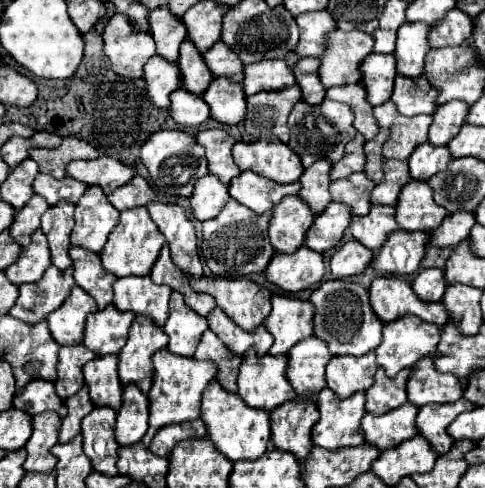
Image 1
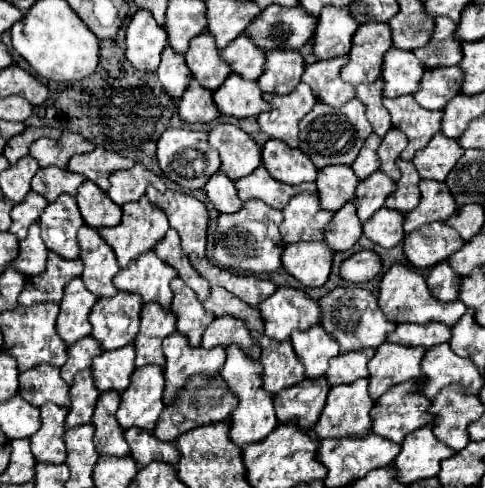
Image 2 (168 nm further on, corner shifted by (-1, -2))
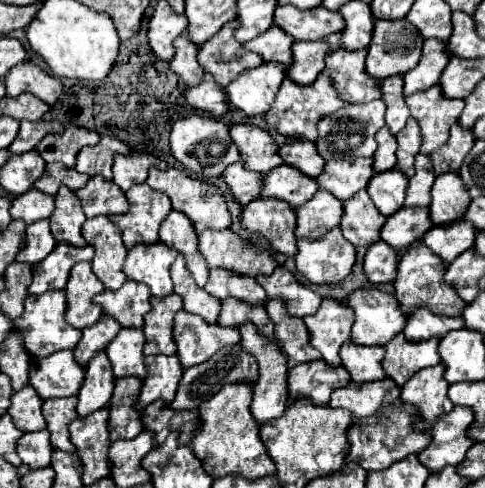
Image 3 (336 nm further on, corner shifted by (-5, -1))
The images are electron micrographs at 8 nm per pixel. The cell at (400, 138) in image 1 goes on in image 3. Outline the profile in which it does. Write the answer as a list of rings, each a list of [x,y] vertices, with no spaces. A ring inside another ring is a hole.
[[[441,85],[429,87],[425,91],[417,91],[405,97],[405,101],[411,109],[411,117],[419,121],[419,127],[423,133],[421,153],[427,153],[427,155],[449,139],[449,129],[453,123],[457,123],[465,107],[463,99],[443,97]]]

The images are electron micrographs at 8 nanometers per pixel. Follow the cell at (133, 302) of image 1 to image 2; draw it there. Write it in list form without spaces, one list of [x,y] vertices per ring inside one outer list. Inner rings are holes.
[[[147,252],[133,260],[129,268],[119,270],[113,284],[119,292],[139,294],[143,304],[157,302],[163,308],[169,308],[173,298],[169,284],[175,276],[177,272],[173,272],[173,268],[167,268],[167,264],[159,260],[155,252]]]

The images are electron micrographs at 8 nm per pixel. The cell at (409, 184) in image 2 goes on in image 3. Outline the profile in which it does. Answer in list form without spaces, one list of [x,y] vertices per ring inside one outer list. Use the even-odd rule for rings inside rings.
[[[419,153],[415,159],[415,169],[417,173],[409,179],[405,205],[407,207],[427,207],[431,203],[431,187],[437,177],[433,171],[431,157]]]

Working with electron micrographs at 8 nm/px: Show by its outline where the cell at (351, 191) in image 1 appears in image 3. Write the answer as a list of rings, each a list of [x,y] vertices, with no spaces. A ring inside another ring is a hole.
[[[399,169],[375,173],[367,191],[369,191],[375,207],[385,217],[389,217],[403,207],[405,191],[407,191],[407,177]]]

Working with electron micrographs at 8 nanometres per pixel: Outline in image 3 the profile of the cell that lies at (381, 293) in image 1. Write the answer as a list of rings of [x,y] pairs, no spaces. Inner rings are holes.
[[[417,241],[413,247],[407,249],[407,253],[399,261],[399,271],[397,271],[397,279],[395,279],[395,297],[397,297],[397,301],[401,305],[401,311],[407,317],[413,311],[417,311],[419,307],[427,307],[433,313],[441,313],[441,315],[449,315],[449,317],[459,317],[461,315],[465,303],[455,293],[451,283],[445,281],[447,265],[449,263],[439,259],[439,255],[435,255],[421,241]]]

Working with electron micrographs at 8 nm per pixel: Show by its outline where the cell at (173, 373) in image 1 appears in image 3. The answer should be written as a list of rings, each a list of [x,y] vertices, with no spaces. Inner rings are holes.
[[[185,309],[177,311],[175,315],[173,337],[177,343],[177,355],[185,369],[207,361],[221,347],[241,341],[239,327],[221,327],[217,323],[207,323],[199,315]]]

